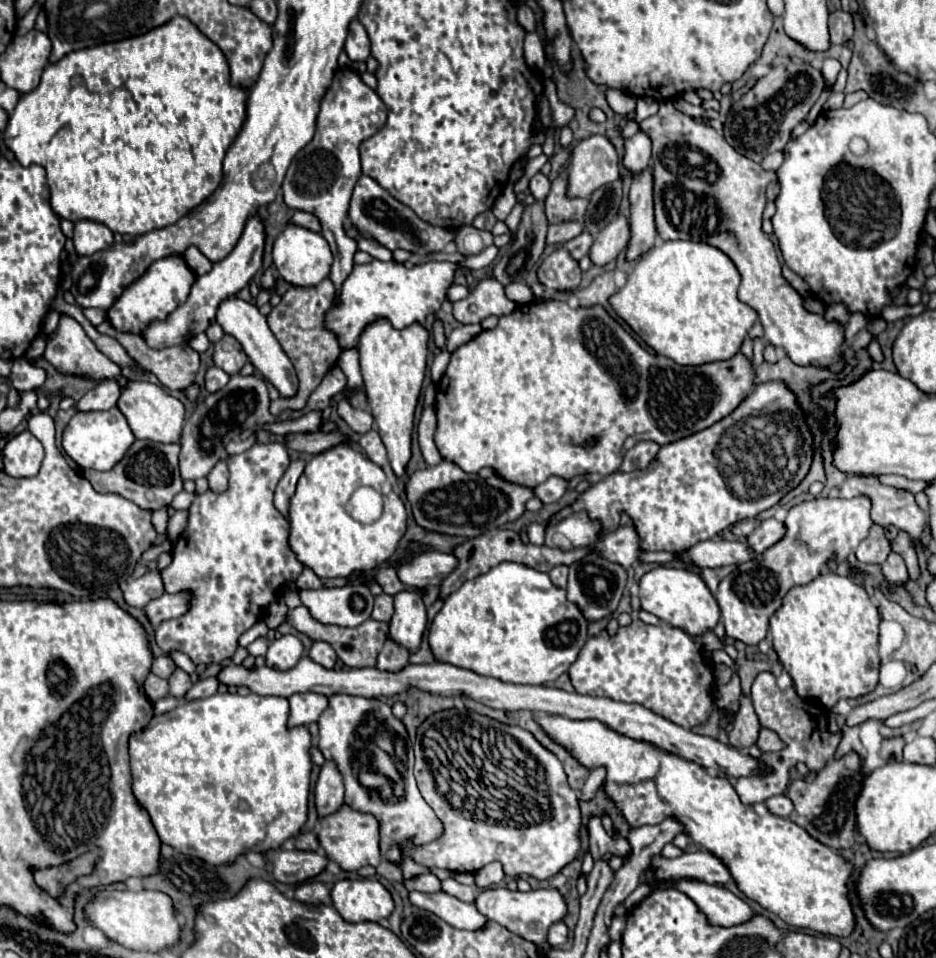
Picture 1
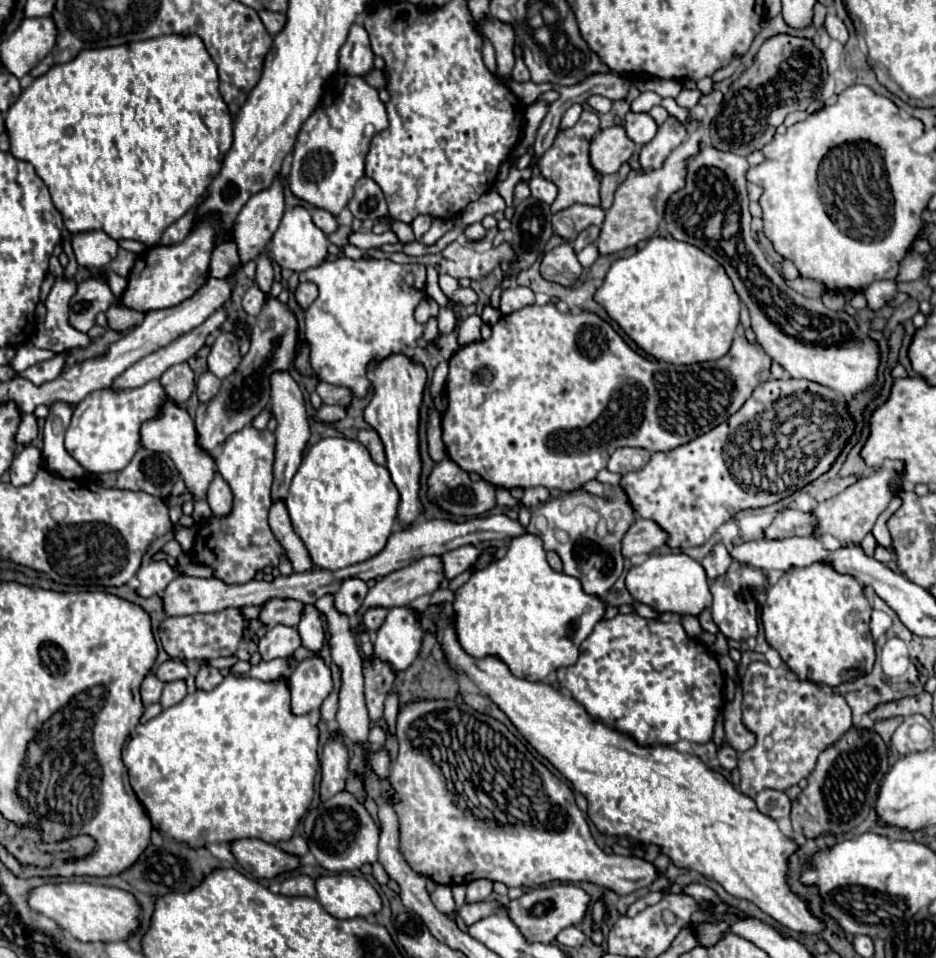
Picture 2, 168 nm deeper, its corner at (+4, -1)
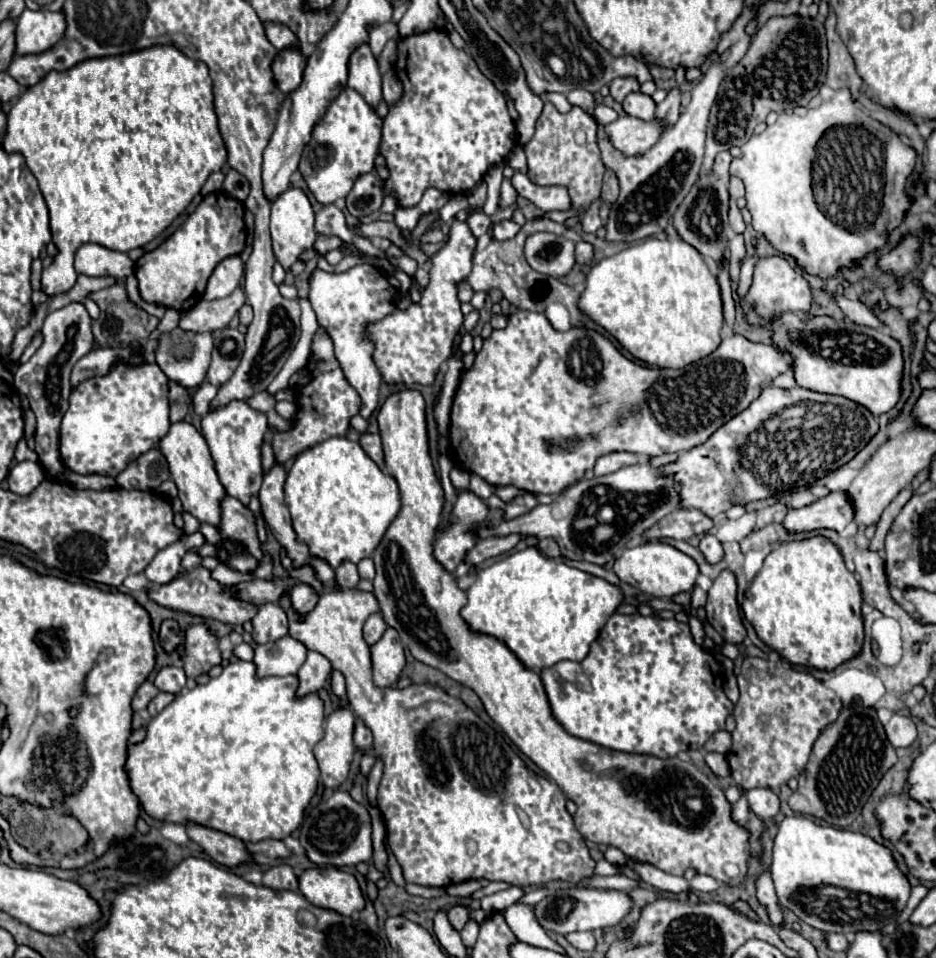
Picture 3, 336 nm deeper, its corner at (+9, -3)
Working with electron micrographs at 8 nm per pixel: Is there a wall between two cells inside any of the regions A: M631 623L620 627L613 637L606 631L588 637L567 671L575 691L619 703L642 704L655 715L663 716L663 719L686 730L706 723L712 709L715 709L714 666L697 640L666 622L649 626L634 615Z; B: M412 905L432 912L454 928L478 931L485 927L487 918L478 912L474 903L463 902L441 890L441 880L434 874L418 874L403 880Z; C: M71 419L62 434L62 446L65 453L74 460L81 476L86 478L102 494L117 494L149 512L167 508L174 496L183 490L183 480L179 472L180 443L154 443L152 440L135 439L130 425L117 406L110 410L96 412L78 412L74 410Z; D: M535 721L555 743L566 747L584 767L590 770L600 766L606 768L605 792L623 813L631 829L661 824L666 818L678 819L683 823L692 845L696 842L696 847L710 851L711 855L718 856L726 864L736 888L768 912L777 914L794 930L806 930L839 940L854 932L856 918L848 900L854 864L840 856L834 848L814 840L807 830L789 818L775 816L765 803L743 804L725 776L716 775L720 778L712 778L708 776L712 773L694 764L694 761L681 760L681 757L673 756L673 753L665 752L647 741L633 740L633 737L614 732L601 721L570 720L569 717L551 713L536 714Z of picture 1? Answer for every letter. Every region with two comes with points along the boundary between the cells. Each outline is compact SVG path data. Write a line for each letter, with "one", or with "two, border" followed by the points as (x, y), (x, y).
A: one
B: two, border (440, 890), (432, 892), (409, 891)
C: two, border (135, 439), (119, 460), (109, 469), (82, 468), (80, 470)
D: one

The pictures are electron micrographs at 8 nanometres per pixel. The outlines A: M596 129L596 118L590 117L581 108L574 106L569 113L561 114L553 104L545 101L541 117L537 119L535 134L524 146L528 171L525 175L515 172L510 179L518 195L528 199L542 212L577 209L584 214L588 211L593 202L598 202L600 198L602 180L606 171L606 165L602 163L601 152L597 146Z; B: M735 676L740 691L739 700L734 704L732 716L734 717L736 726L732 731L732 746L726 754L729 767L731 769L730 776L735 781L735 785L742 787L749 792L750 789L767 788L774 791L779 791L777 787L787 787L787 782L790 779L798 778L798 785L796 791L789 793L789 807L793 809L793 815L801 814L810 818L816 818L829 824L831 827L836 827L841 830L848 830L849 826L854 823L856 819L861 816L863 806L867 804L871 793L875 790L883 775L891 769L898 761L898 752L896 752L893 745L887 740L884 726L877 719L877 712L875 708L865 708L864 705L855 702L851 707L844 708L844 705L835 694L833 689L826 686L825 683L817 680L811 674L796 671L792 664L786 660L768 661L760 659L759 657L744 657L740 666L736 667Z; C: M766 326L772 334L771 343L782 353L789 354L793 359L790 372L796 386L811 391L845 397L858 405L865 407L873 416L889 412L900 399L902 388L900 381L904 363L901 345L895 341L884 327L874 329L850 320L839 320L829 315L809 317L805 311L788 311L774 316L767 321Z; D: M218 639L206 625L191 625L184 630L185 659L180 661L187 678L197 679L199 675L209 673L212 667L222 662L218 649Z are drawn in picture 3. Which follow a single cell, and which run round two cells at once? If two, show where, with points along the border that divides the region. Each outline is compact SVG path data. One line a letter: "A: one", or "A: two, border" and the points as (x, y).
A: two, border (526, 174), (530, 180), (538, 184), (563, 186), (568, 193), (571, 208)
B: two, border (843, 707), (835, 720), (814, 740), (807, 762), (798, 778)
C: one
D: one

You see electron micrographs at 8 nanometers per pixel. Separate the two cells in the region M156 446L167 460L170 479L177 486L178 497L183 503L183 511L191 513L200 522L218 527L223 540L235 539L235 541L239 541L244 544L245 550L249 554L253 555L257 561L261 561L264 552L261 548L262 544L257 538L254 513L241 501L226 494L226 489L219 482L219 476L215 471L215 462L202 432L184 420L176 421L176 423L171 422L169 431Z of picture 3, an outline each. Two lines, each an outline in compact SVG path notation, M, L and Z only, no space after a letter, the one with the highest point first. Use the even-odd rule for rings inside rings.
M184 420L176 421L176 423L171 422L169 431L156 446L167 460L170 479L177 486L178 497L183 503L183 511L191 513L200 522L218 527L221 514L220 502L226 495L226 489L219 482L219 476L215 471L215 462L202 432Z
M226 494L221 499L220 510L218 529L221 532L221 538L239 541L244 544L245 550L249 554L253 555L257 561L261 561L264 552L261 548L262 544L257 538L254 513L230 494Z

